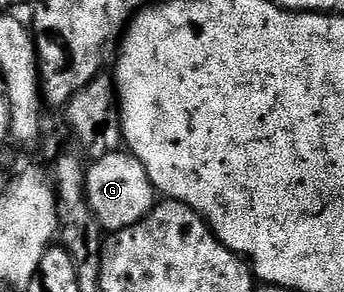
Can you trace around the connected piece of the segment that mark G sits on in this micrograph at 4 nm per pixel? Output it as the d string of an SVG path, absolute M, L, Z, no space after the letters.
M121 150L100 156L94 164L89 164L86 173L86 200L106 233L123 231L136 225L153 211L156 202L156 192L148 177L148 169L144 169L144 165L140 165L140 161L129 150Z

